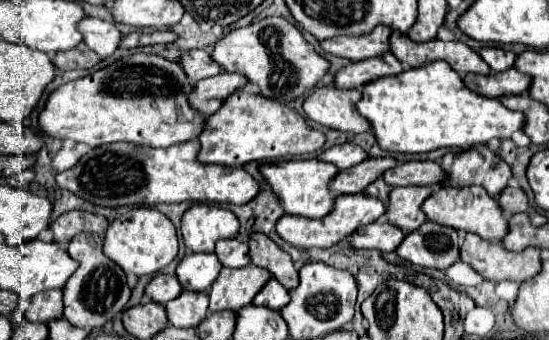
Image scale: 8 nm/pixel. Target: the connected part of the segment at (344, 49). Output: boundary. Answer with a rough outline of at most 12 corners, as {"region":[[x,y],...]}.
{"region":[[385,25],[363,37],[321,41],[327,53],[361,61],[389,51]]}

